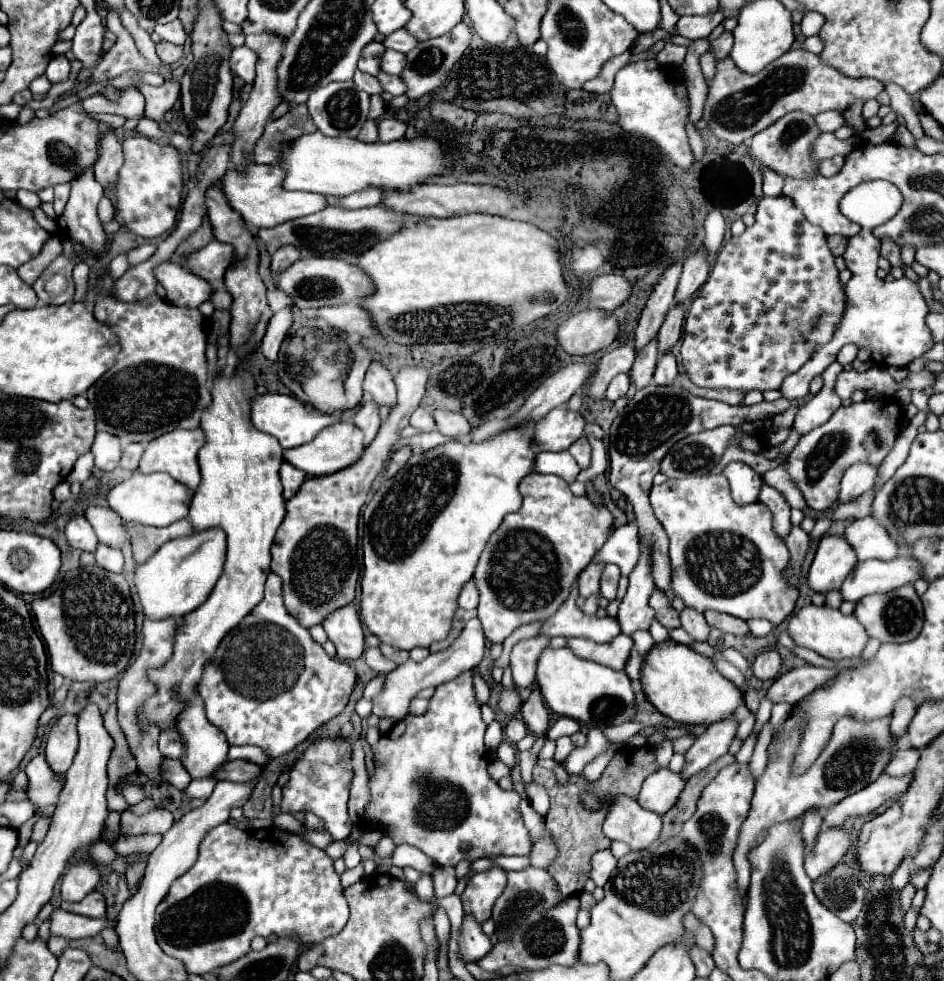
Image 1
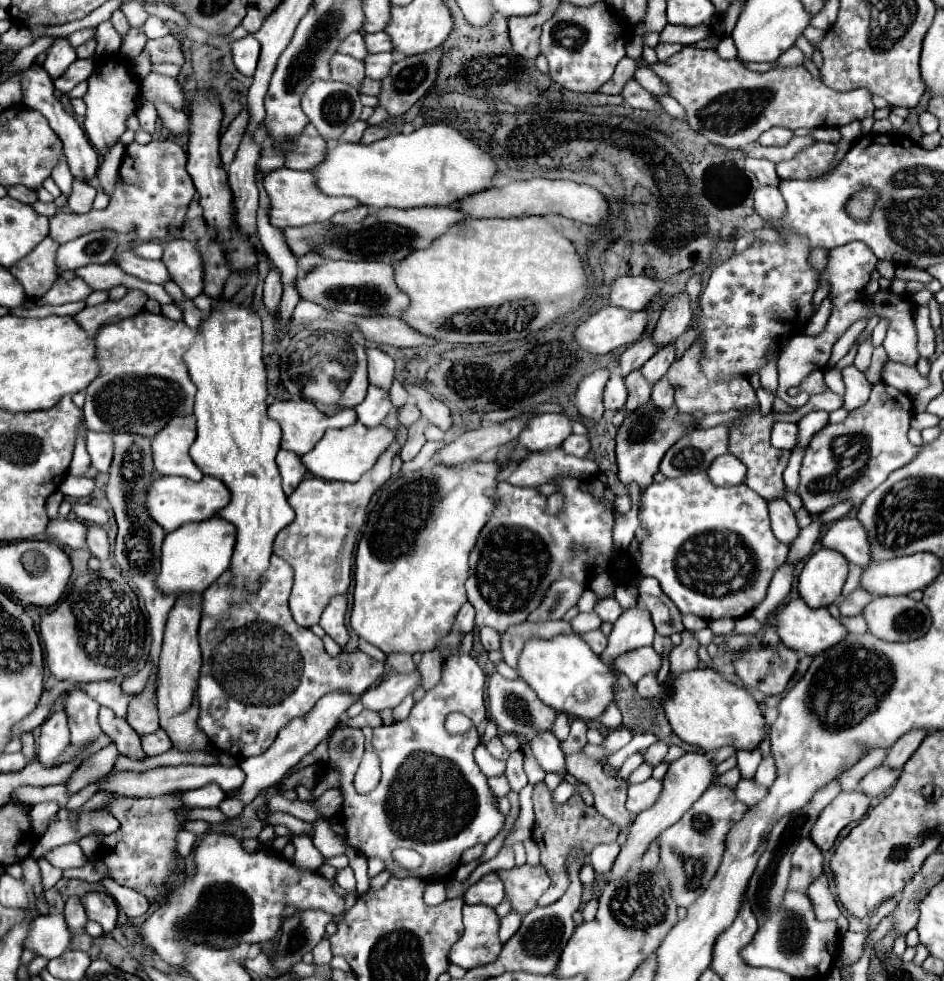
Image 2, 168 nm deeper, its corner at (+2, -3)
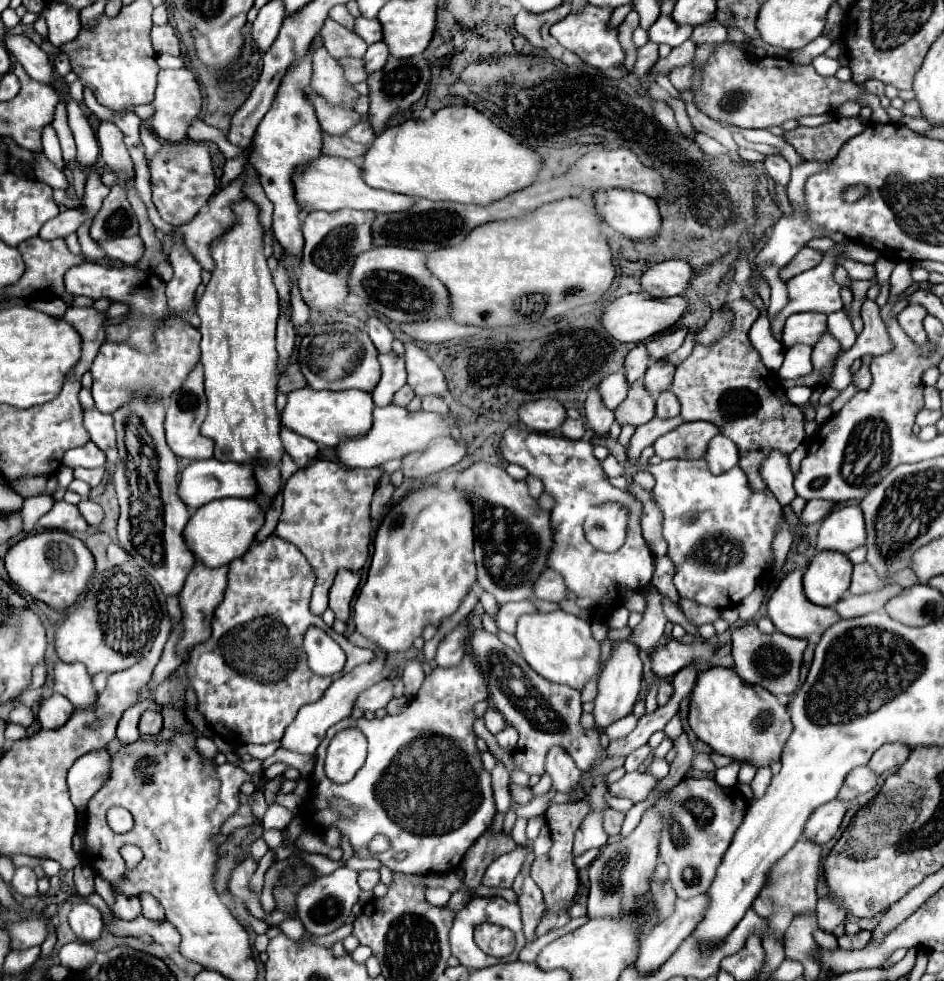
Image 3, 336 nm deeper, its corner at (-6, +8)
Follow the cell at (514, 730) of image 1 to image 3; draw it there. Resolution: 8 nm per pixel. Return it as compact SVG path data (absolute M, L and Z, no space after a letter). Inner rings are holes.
M507 726L503 732L497 734L497 742L499 742L499 746L513 750L517 744L517 730L513 726Z

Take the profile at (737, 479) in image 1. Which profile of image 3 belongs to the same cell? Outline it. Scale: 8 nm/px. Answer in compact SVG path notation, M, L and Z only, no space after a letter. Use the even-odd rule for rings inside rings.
M719 434L709 442L705 460L709 462L709 468L713 474L721 474L739 464L739 452L737 452L737 446L727 436Z

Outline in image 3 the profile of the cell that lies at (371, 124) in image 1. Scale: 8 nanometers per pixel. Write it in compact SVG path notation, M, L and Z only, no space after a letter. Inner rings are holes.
M307 90L307 96L317 110L317 118L319 118L323 132L327 134L345 134L351 126L355 126L361 120L361 116L355 110L331 106L321 96L317 96L313 90Z

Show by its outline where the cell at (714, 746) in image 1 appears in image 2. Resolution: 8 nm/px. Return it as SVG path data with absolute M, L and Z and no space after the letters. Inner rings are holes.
M689 751L689 753L685 753L681 759L677 759L677 761L673 761L673 763L669 765L667 775L665 775L665 779L663 779L663 789L661 789L661 793L659 793L659 801L657 801L653 807L649 807L647 811L643 811L643 813L639 813L639 815L635 817L635 821L633 821L633 825L631 825L631 829L629 829L627 841L625 841L625 845L621 847L621 853L617 855L617 859L615 859L611 871L609 871L609 877L603 879L603 883L617 881L617 879L625 877L627 871L631 869L631 865L645 855L645 851L647 851L649 845L659 837L659 833L665 831L667 827L671 827L673 823L677 823L677 821L683 817L683 813L693 805L693 801L697 801L697 799L701 797L701 793L711 785L713 777L715 777L715 771L713 771L713 769L715 769L715 765L713 765L711 759L709 759L705 753L701 753L701 751Z

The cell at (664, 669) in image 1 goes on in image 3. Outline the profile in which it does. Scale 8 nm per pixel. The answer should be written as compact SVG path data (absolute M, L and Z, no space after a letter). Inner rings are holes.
M711 666L699 674L689 694L689 726L701 742L713 748L713 752L731 756L739 762L751 762L759 768L779 760L791 734L787 708L765 688L745 684L733 668L723 666Z

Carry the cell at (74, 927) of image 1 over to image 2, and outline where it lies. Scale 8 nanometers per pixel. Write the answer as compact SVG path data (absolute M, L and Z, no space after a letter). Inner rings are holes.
M57 913L39 915L29 925L29 935L23 941L23 949L33 951L45 959L59 957L71 941L71 931L65 927L65 917Z

